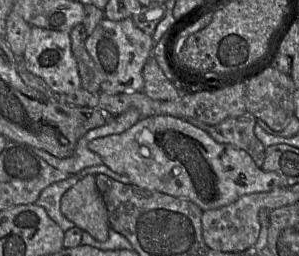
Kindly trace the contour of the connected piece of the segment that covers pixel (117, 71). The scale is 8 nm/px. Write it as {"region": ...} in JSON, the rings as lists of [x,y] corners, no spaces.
{"region":[[[103,18],[85,41],[86,49],[103,76],[100,91],[108,94],[141,92],[144,86],[143,67],[154,46],[152,36],[135,26],[132,18],[111,21]]]}

